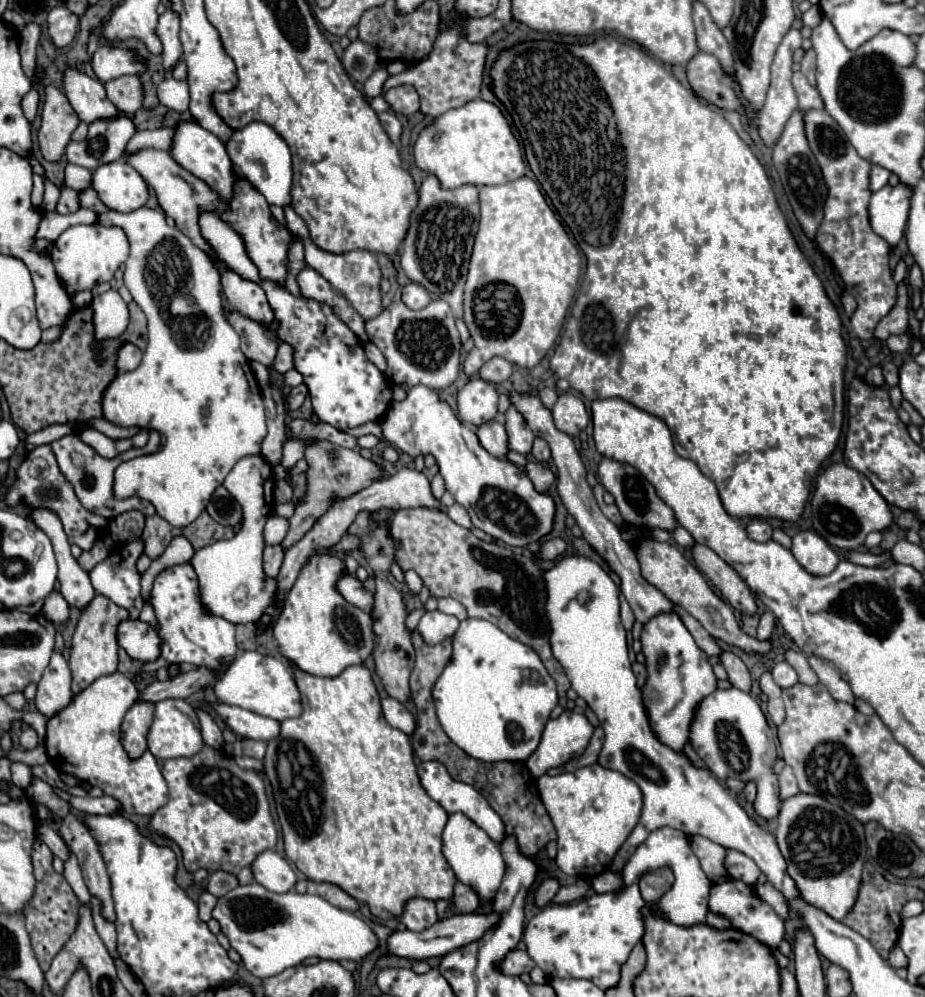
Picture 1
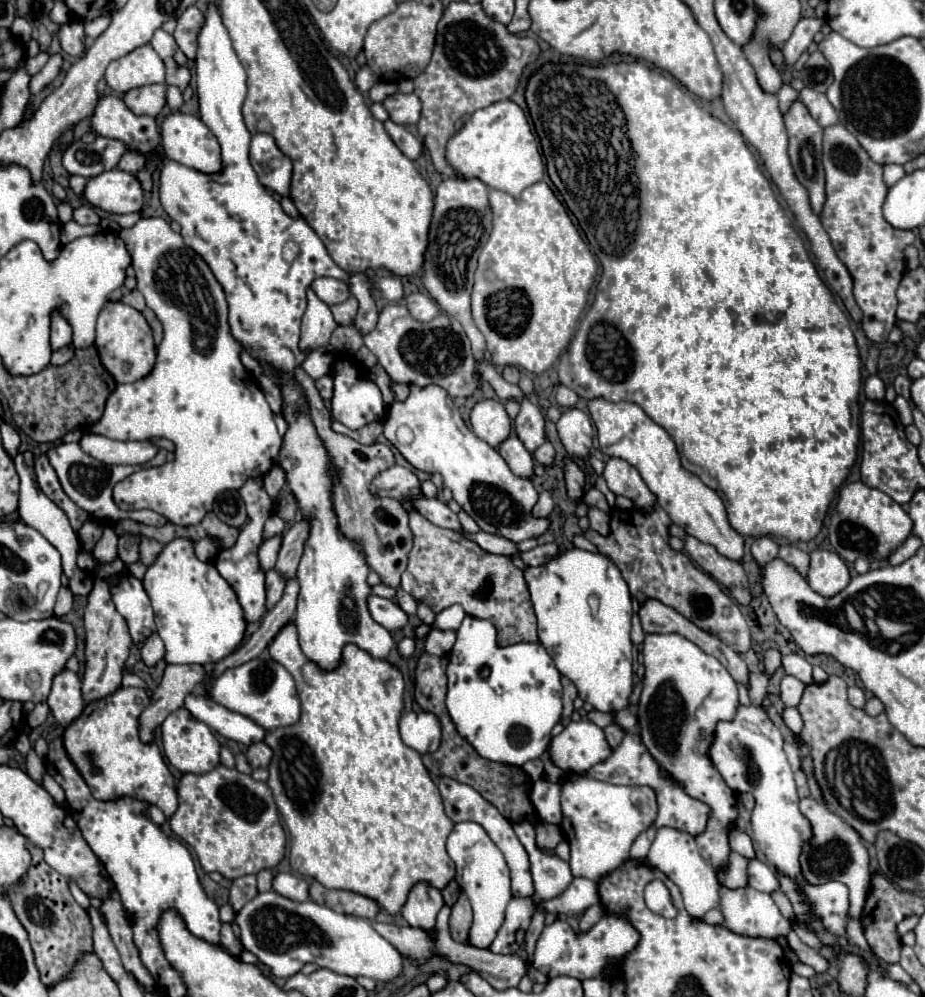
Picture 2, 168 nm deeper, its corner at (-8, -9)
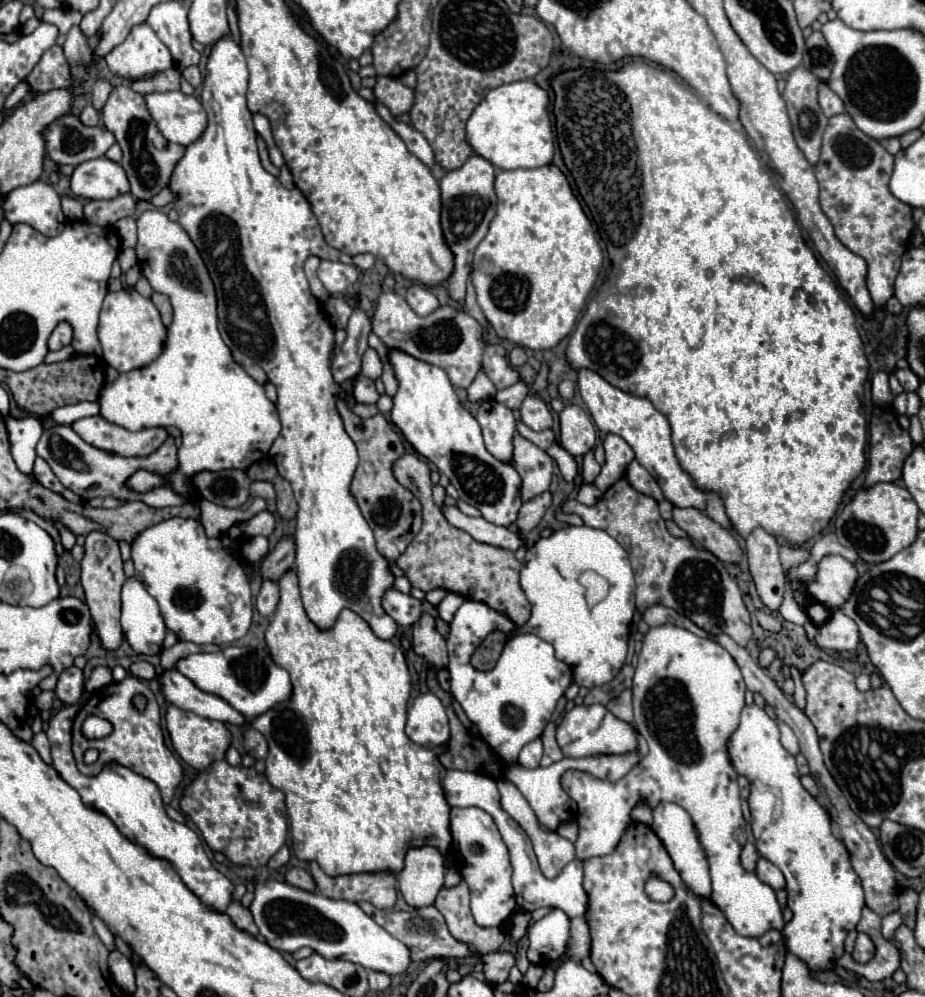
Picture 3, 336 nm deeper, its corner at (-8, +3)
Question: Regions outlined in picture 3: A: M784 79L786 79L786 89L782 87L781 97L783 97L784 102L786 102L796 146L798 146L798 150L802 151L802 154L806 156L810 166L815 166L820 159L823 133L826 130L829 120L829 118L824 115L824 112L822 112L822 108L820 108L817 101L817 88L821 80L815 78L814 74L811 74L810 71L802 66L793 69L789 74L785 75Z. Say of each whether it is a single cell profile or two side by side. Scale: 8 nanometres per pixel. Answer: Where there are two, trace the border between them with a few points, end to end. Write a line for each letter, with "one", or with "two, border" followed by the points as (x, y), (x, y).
A: one

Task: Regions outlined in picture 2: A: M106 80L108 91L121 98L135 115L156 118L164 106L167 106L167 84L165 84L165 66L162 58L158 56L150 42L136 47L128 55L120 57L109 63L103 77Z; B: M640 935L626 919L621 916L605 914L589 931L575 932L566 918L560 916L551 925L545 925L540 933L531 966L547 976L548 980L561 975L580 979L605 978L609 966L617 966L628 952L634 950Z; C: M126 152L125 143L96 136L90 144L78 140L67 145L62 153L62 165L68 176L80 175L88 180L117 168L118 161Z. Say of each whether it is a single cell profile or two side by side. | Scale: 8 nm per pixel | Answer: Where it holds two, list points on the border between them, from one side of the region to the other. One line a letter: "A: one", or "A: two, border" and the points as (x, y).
A: two, border (164, 84), (143, 84), (127, 90), (121, 95)
B: one
C: one

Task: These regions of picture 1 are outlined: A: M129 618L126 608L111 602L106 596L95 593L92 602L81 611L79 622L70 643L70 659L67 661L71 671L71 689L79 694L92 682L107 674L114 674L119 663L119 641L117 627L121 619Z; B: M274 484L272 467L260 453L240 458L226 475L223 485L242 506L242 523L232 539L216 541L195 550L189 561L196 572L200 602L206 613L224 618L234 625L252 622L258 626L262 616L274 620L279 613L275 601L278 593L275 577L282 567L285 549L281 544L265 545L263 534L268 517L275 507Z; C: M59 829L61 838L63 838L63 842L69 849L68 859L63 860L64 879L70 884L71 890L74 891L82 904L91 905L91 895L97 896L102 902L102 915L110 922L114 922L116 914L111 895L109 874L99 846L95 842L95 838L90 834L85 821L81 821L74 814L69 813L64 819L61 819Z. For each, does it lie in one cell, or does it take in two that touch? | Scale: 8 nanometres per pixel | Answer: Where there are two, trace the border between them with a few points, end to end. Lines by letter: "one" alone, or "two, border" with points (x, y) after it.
A: one
B: two, border (265, 545), (262, 551), (262, 569), (268, 575), (274, 577)
C: two, border (69, 850), (78, 862), (81, 875), (90, 895)

